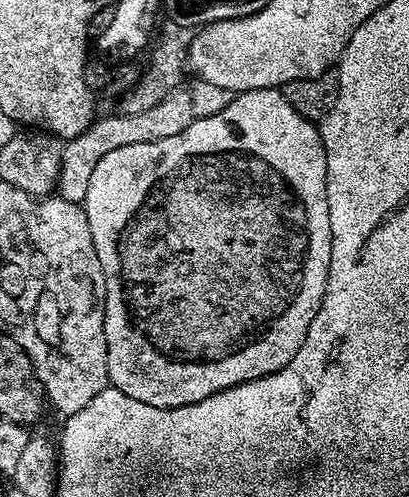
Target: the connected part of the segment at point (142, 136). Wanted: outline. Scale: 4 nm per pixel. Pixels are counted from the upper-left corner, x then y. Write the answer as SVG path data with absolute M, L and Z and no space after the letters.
M187 88L168 89L162 96L156 97L153 108L145 108L145 112L112 112L108 118L102 118L92 122L85 133L71 138L62 147L57 190L65 200L82 203L87 196L89 180L93 180L93 168L97 168L97 160L101 160L101 156L117 148L125 148L125 144L145 144L153 140L165 140L165 136L177 136L177 132L189 128L189 124L196 119L195 105L191 99L190 89Z

